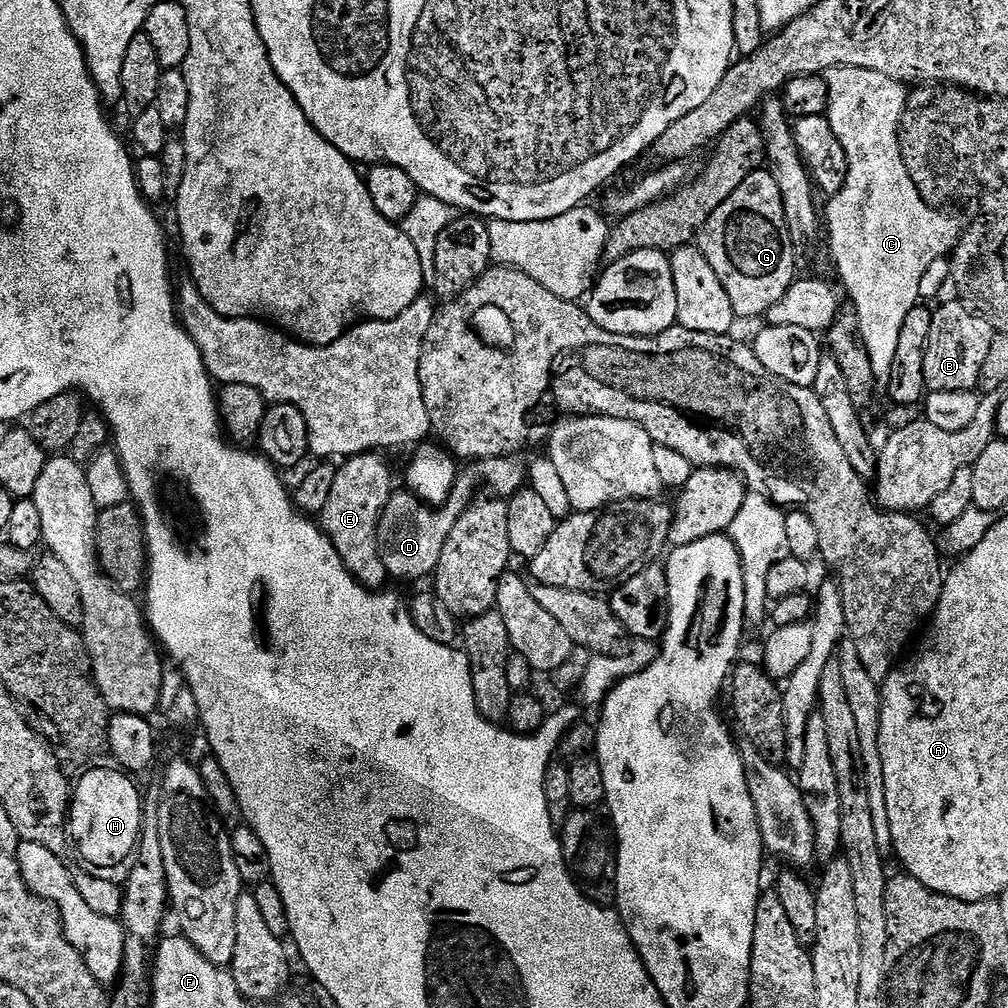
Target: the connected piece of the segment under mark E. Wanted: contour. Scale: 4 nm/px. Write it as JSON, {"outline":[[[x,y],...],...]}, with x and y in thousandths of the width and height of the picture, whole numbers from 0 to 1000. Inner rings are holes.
{"outline":[[[367,447],[344,453],[334,463],[327,494],[323,494],[323,502],[315,509],[315,519],[335,546],[339,558],[345,563],[345,568],[356,579],[370,585],[380,584],[384,580],[381,578],[386,578],[387,575],[377,553],[377,539],[373,527],[377,522],[381,504],[389,493],[391,481],[389,464],[377,452],[380,451]]]}

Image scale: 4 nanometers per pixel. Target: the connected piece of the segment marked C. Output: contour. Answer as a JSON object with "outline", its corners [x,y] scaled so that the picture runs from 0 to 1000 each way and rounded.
{"outline":[[[824,67],[819,72],[821,81],[821,109],[820,116],[823,125],[827,125],[827,133],[831,133],[831,141],[839,149],[839,161],[841,162],[841,172],[839,181],[831,192],[827,192],[820,199],[819,206],[819,246],[825,249],[825,258],[829,261],[829,270],[833,273],[833,278],[837,281],[837,286],[841,289],[841,294],[845,297],[844,305],[851,312],[851,323],[855,331],[855,339],[859,339],[859,351],[863,351],[863,364],[867,366],[867,375],[870,382],[879,383],[883,379],[883,363],[887,363],[887,350],[891,348],[891,331],[895,331],[895,319],[899,319],[899,312],[907,308],[914,301],[913,285],[915,284],[915,272],[923,268],[926,260],[938,257],[947,247],[948,242],[954,233],[954,221],[948,214],[937,210],[936,205],[921,202],[911,192],[911,185],[907,185],[907,177],[903,177],[903,169],[899,169],[899,161],[895,157],[893,148],[893,114],[897,111],[897,106],[901,103],[903,94],[902,88],[893,80],[887,77],[879,77],[879,73],[871,73],[867,69],[855,69],[854,67]]]}

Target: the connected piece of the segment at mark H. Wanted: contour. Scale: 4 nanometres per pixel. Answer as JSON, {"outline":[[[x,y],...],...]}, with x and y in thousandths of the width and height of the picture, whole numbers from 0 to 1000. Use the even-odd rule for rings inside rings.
{"outline":[[[88,761],[79,779],[73,782],[73,810],[79,814],[73,825],[73,841],[83,849],[123,849],[134,846],[139,836],[141,801],[139,786],[130,769],[122,764],[106,766],[103,762]]]}

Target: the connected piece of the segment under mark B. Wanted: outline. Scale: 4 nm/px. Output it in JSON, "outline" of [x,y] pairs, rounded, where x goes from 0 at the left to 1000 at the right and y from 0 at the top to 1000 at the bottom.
{"outline":[[[959,301],[937,302],[926,309],[923,335],[919,343],[917,380],[921,389],[962,389],[971,382],[974,359],[982,348],[984,320]]]}

